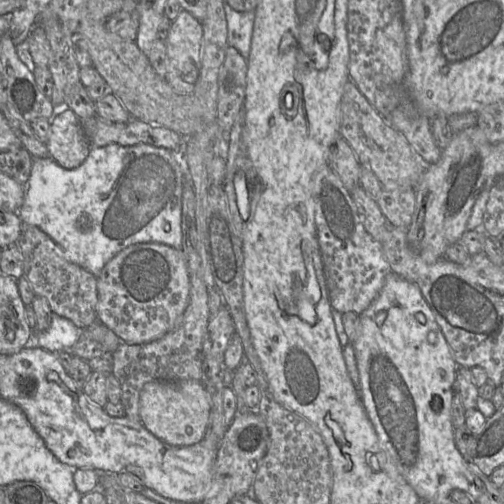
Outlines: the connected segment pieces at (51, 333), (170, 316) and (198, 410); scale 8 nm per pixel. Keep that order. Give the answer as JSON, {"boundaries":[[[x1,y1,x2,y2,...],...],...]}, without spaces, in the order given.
{"boundaries":[[[53,313,50,327,38,333,33,330,26,347,38,347,49,352,71,351,83,330,72,321]],[[139,243,117,253,97,277,97,321,112,330,122,342,145,344,170,331,186,310,190,300,190,279,182,249,162,243]],[[153,380,146,383,140,392,139,415,142,425,170,446,187,447,199,443,204,438,210,410,209,395,197,380]]]}

